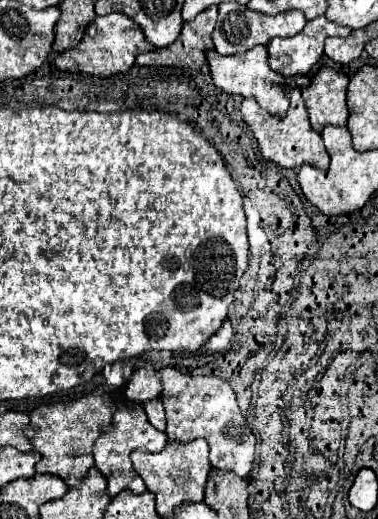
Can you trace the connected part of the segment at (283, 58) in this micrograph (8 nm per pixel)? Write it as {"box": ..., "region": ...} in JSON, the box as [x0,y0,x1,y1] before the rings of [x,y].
{"box":[266,16,350,76],"region":[[[326,16],[308,20],[298,36],[270,40],[270,44],[266,46],[268,64],[282,76],[308,74],[324,54],[324,40],[328,36],[348,36],[350,32],[350,28],[342,28],[340,24],[330,22],[326,20]]]}

